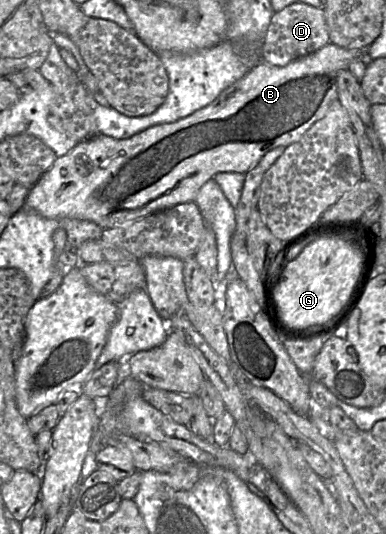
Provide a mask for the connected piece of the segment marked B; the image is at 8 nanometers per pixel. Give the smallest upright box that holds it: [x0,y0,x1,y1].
[24,42,365,229]

